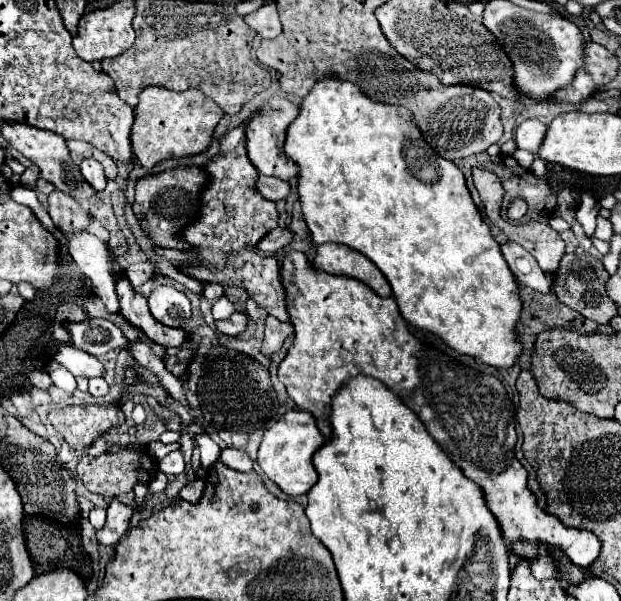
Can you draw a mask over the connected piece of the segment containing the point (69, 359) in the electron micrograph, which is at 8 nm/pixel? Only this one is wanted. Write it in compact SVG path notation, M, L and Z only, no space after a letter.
M61 343L55 353L55 361L69 369L75 377L99 377L103 375L103 365L97 357L83 353L81 349L75 349L67 343Z

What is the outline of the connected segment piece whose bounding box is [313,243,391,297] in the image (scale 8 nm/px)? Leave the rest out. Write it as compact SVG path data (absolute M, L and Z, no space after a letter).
M339 243L317 245L317 255L313 259L313 265L331 275L347 275L359 279L367 283L379 297L391 295L391 287L383 277L383 273L363 253L349 249L345 245Z

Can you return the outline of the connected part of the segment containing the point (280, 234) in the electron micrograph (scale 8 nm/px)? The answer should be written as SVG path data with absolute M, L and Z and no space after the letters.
M277 227L269 233L269 237L263 237L263 241L259 243L259 251L275 253L275 251L287 247L291 241L293 241L293 231L285 229L285 227Z

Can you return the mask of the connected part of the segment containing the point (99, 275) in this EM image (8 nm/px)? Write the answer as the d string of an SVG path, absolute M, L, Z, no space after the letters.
M69 233L69 255L79 269L91 279L93 291L103 299L111 313L119 313L119 297L115 293L115 275L111 273L109 245L91 233Z

